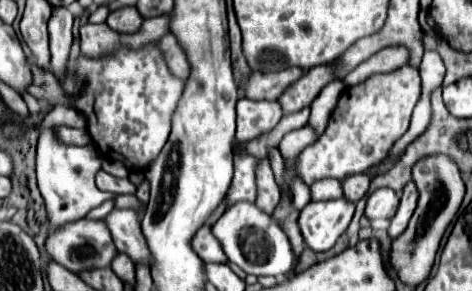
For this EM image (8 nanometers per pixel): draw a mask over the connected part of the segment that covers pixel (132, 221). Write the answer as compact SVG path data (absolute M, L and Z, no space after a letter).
M113 208L103 222L107 224L115 248L127 254L133 262L147 262L151 264L151 254L147 252L147 242L143 240L143 232L139 228L139 214L135 210L119 210Z

